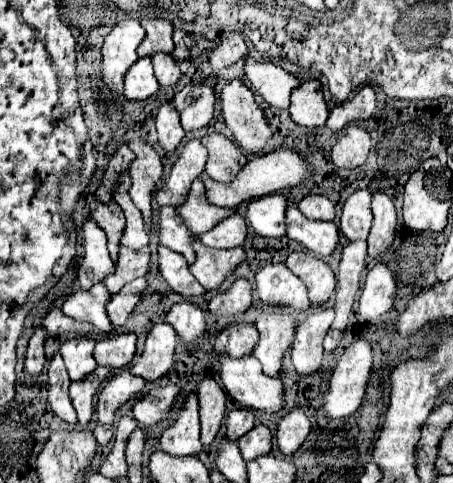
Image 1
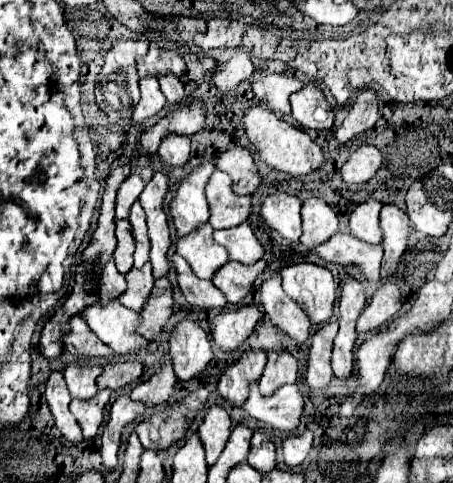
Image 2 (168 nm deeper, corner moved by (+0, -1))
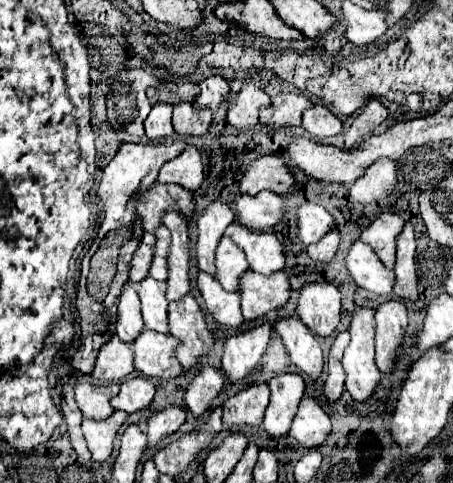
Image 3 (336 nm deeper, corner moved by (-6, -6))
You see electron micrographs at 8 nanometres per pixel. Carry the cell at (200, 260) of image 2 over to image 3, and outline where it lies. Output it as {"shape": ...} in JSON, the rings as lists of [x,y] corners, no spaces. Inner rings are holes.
{"shape":[[[222,236],[222,240],[218,242],[218,248],[216,248],[214,264],[216,264],[214,280],[218,280],[224,290],[236,292],[240,274],[244,274],[248,270],[244,252],[236,244],[232,244],[230,238]]]}

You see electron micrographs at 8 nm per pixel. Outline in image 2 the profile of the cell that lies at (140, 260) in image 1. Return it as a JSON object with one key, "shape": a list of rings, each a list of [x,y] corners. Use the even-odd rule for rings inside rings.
{"shape":[[[146,263],[142,269],[132,267],[126,273],[126,283],[128,283],[128,289],[126,289],[126,293],[122,293],[122,297],[118,301],[122,305],[126,305],[128,309],[134,309],[136,313],[140,313],[142,305],[146,305],[146,297],[150,295],[150,289],[154,287],[150,263]]]}

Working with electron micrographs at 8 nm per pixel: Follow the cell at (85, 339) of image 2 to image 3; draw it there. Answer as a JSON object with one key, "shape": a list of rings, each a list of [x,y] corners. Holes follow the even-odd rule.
{"shape":[[[112,334],[112,338],[108,342],[104,342],[104,346],[100,348],[100,352],[96,356],[96,366],[92,370],[92,376],[96,380],[120,382],[130,372],[134,372],[132,350],[126,342],[116,338],[116,334]]]}

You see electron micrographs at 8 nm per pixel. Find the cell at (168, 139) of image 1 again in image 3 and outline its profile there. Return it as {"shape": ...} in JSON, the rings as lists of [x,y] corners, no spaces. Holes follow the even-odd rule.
{"shape":[[[188,146],[180,156],[166,162],[158,174],[158,182],[176,182],[186,190],[196,190],[202,184],[202,158],[196,146]]]}

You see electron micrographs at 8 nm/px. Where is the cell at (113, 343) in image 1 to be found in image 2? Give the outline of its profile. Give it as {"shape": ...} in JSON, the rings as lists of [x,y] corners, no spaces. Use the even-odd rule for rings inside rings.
{"shape":[[[126,361],[126,363],[114,363],[106,365],[104,373],[98,377],[98,387],[100,389],[122,389],[130,383],[136,383],[142,377],[142,363],[140,361]]]}

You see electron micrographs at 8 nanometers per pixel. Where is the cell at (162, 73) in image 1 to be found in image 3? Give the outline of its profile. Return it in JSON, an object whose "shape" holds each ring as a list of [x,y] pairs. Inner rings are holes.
{"shape":[[[176,102],[174,104],[174,130],[180,136],[204,134],[212,120],[212,110],[194,108],[192,102]]]}

